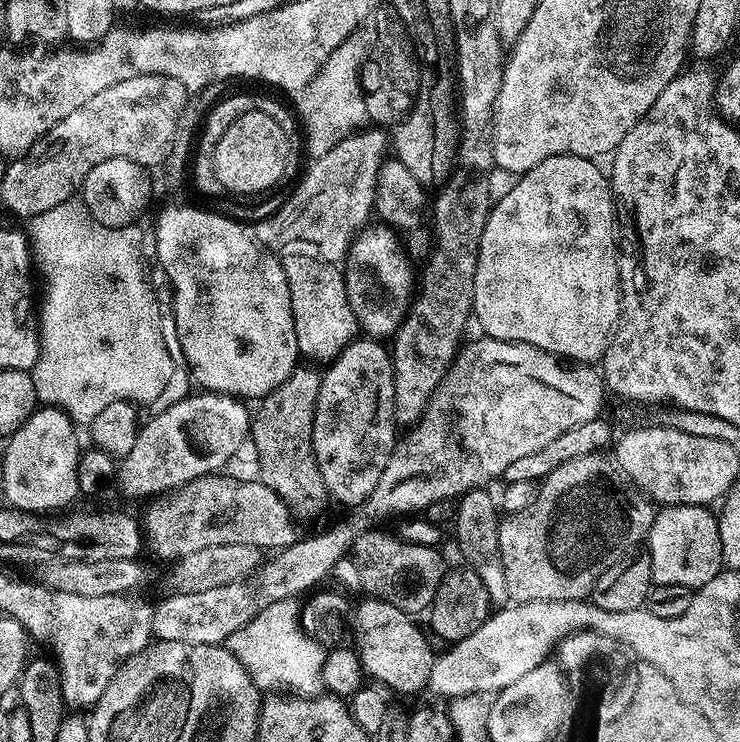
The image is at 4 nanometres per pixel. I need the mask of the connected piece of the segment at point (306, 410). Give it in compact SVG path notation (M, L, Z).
M298 366L274 391L259 401L260 409L257 412L255 409L250 420L250 448L252 444L256 451L260 483L270 486L274 494L283 498L293 517L301 521L316 515L323 508L324 500L329 499L312 445L320 378L319 371Z

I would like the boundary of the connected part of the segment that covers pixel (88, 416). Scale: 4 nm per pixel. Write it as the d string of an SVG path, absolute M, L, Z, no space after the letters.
M80 198L67 200L58 206L54 206L54 210L46 210L42 214L31 217L27 224L26 235L30 245L30 256L39 275L40 272L44 275L44 301L41 304L39 301L38 304L40 353L36 359L36 365L30 369L37 401L44 406L60 408L63 412L68 413L77 425L84 424L84 426L91 425L95 416L102 414L102 410L106 410L106 406L110 406L110 402L118 402L119 400L152 401L161 393L166 382L169 381L174 365L170 358L170 350L166 350L166 342L162 342L162 330L158 330L162 305L156 301L156 292L152 289L147 274L144 273L144 256L140 253L140 243L143 242L144 236L139 232L139 227L107 228L102 226L89 214L87 206Z

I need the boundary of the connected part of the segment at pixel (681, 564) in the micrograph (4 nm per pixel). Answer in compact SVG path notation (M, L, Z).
M670 504L653 515L646 537L646 555L652 567L653 585L677 584L693 590L722 571L724 555L717 513L703 504Z

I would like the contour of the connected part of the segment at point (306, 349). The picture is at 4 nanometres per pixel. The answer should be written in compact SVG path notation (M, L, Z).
M288 254L282 263L290 286L290 310L300 356L317 356L323 362L335 360L336 355L358 336L358 321L348 301L349 281L344 280L335 263L327 260Z

